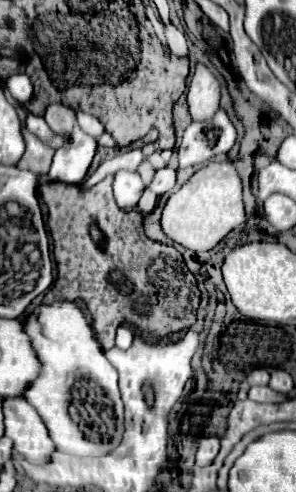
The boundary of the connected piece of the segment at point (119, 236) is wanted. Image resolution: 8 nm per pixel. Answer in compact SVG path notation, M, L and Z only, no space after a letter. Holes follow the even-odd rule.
M62 183L40 187L42 201L48 207L48 227L58 267L58 277L42 303L82 299L92 315L102 349L114 347L116 329L122 323L130 323L154 337L168 337L192 327L202 293L180 251L174 245L148 239L142 227L142 213L138 209L118 209L110 185L98 183L92 189L80 193L80 187ZM92 221L98 221L102 231L100 243L88 233Z

